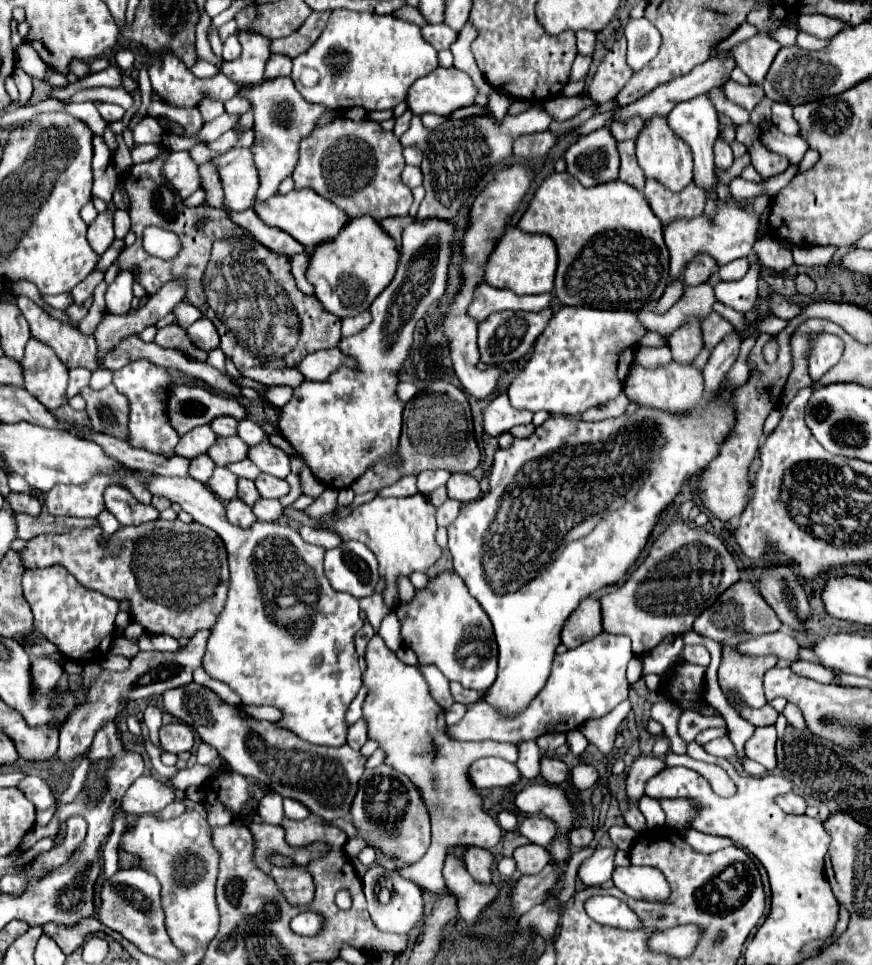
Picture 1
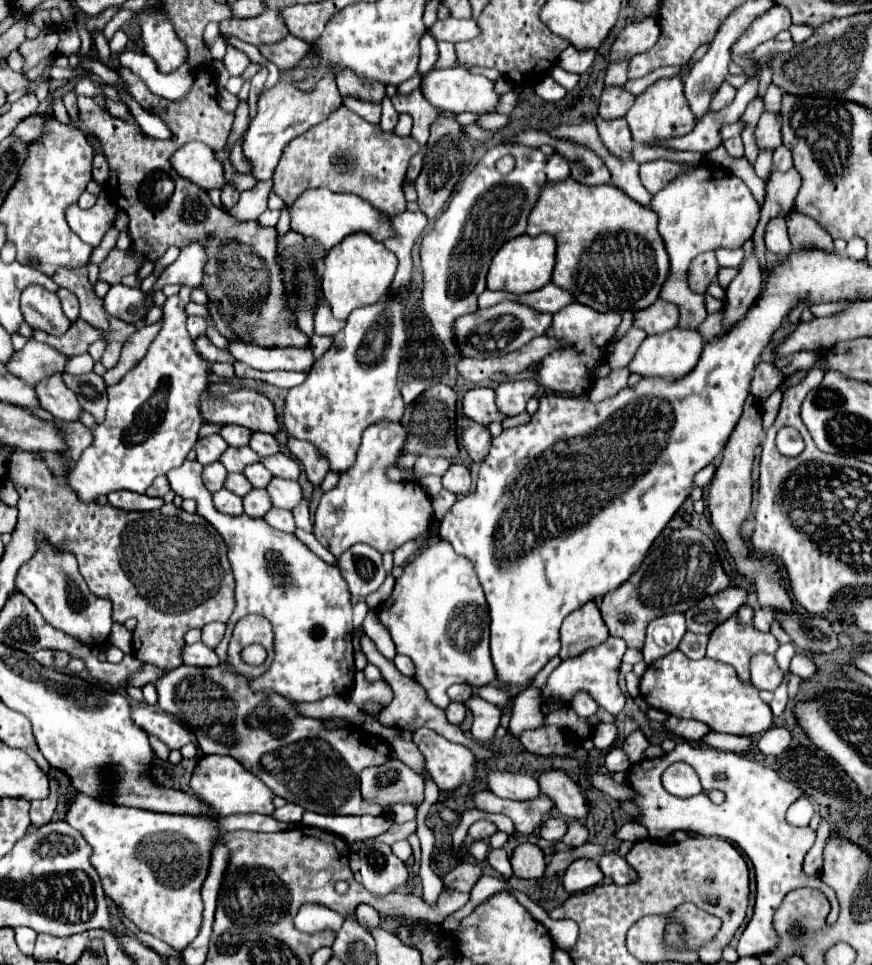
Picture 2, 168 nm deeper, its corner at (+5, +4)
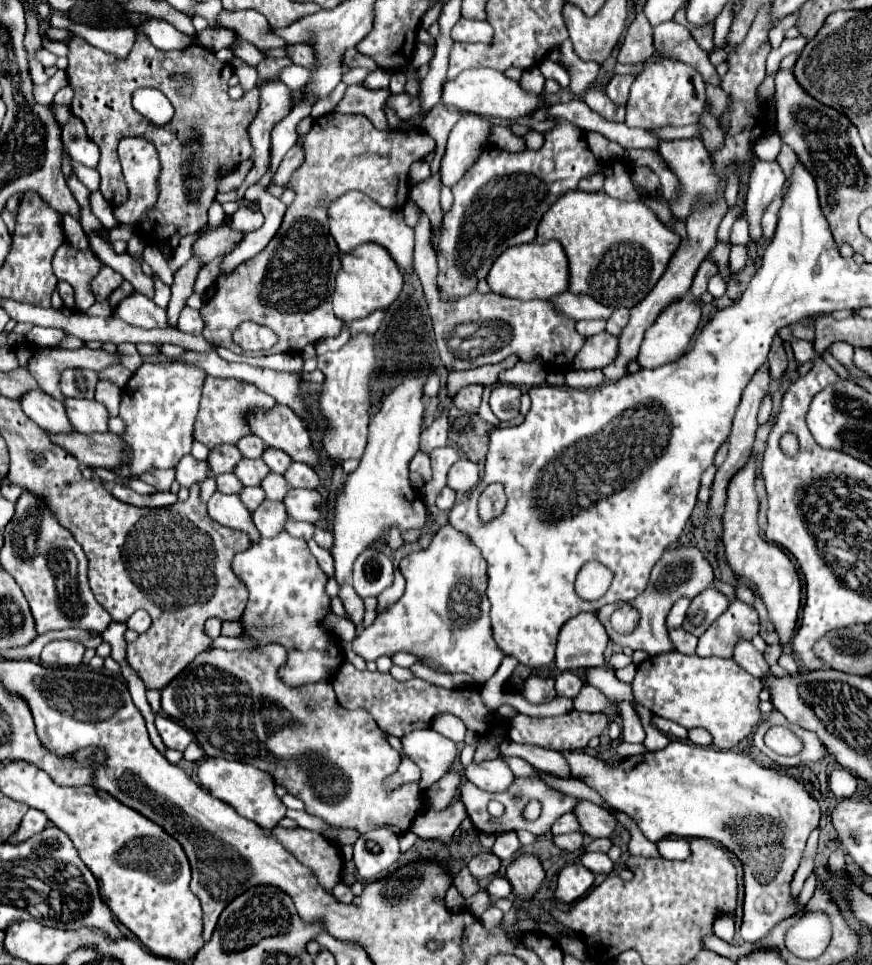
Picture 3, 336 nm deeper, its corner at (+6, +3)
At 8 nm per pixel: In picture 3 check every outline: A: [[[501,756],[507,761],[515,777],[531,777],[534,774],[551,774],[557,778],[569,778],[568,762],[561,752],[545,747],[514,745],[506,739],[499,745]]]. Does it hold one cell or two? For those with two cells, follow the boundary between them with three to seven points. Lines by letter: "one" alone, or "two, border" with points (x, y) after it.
A: two, border (505, 758), (510, 755), (520, 756), (539, 772)

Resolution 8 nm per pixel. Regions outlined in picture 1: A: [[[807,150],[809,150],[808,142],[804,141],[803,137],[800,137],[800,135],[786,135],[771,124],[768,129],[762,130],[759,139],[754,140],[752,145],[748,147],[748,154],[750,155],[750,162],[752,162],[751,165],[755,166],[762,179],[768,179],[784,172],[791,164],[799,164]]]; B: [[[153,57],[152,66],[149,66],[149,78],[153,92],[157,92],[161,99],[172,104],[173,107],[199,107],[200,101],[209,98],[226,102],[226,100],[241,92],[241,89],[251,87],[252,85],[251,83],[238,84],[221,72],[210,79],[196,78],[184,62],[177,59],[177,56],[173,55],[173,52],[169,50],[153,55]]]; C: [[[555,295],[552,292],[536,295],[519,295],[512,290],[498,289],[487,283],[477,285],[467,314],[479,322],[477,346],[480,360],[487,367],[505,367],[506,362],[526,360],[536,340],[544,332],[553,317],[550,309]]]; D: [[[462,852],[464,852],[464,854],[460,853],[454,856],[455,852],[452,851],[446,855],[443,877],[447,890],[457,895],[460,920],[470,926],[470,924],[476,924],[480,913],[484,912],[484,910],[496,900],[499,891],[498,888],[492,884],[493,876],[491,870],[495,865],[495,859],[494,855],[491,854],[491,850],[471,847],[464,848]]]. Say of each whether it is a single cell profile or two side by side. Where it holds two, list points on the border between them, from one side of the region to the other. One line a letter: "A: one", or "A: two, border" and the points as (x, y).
A: two, border (759, 138), (772, 151), (782, 155), (789, 164)
B: one
C: two, border (549, 307), (539, 311), (504, 309), (491, 313), (479, 322)
D: two, border (459, 855), (467, 871), (479, 883), (491, 883)

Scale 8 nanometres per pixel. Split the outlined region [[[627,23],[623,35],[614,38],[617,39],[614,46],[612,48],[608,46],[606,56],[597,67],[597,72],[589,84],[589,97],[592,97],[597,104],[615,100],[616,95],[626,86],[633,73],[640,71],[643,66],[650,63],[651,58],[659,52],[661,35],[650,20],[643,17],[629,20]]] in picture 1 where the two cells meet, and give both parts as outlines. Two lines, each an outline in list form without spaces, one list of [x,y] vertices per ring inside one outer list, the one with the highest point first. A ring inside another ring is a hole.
[[[645,17],[627,23],[623,33],[627,39],[627,63],[635,73],[650,63],[651,58],[659,52],[661,35]]]
[[[624,35],[618,36],[614,42],[614,46],[608,46],[606,56],[597,67],[597,72],[593,75],[593,79],[589,84],[589,97],[592,97],[597,104],[604,104],[610,100],[615,100],[616,95],[626,86],[627,82],[632,78],[633,70],[627,63],[627,39]]]

